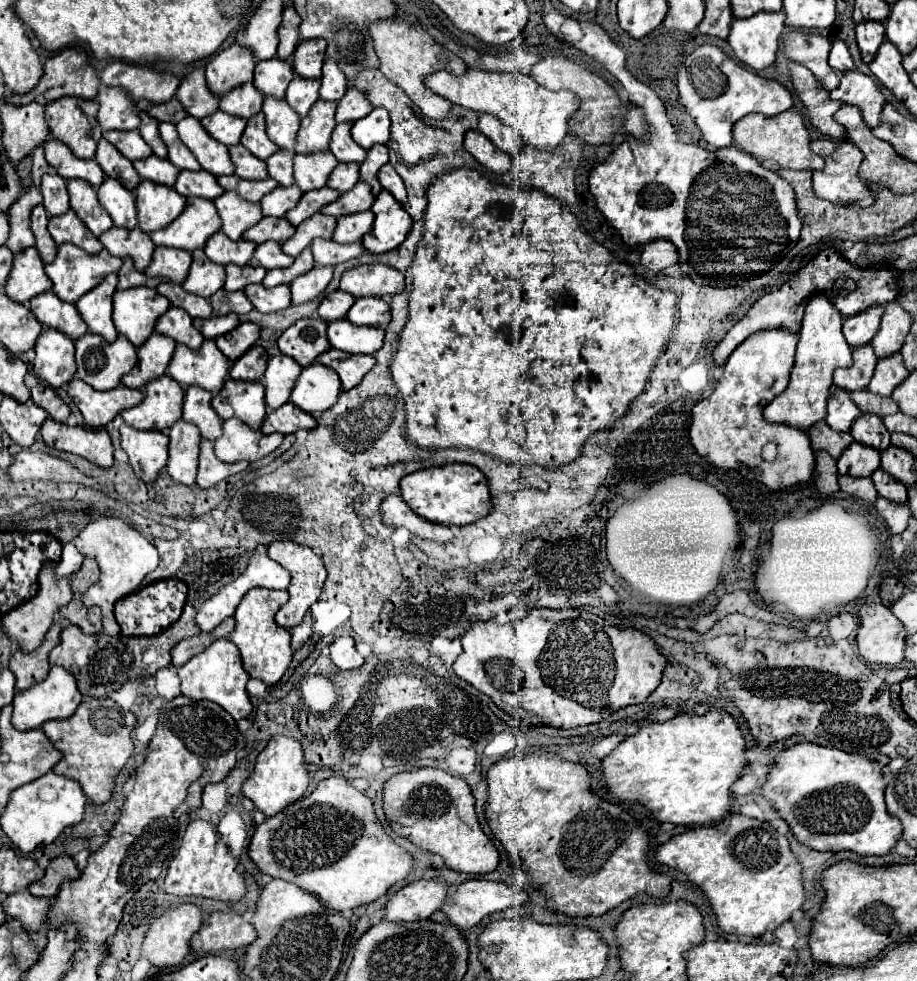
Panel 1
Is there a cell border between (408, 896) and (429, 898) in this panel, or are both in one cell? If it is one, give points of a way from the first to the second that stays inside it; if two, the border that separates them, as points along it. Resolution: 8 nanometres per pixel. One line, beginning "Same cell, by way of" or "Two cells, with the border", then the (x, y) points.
Same cell, by way of (419, 902)

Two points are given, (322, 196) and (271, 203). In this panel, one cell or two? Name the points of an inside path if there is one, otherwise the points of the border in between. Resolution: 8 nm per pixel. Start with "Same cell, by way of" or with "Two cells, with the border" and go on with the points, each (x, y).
Two cells, with the border (285, 217), (286, 212), (289, 212), (292, 208), (296, 207), (296, 204), (298, 204), (298, 202), (300, 201), (300, 198), (303, 196), (303, 193)

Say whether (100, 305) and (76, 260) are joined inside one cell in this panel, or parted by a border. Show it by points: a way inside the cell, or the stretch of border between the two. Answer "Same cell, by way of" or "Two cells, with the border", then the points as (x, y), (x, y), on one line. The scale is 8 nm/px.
Two cells, with the border (76, 305), (76, 302), (86, 295), (86, 292), (97, 286), (106, 276), (117, 273)

